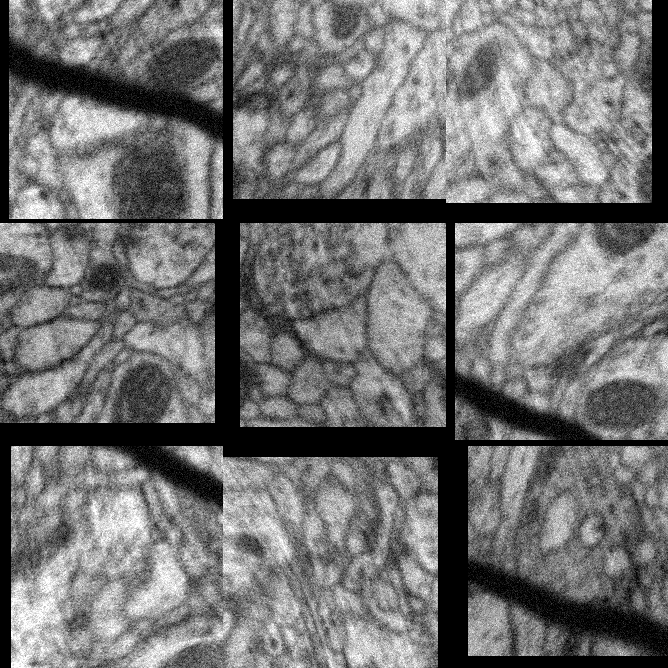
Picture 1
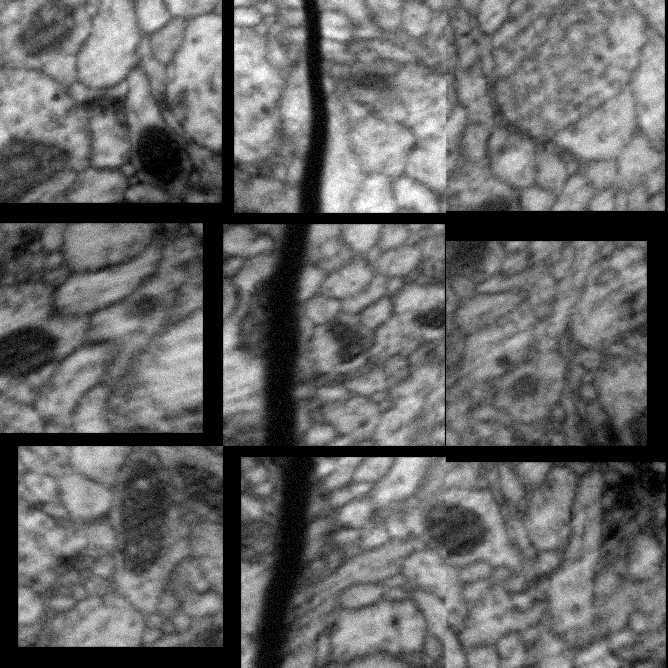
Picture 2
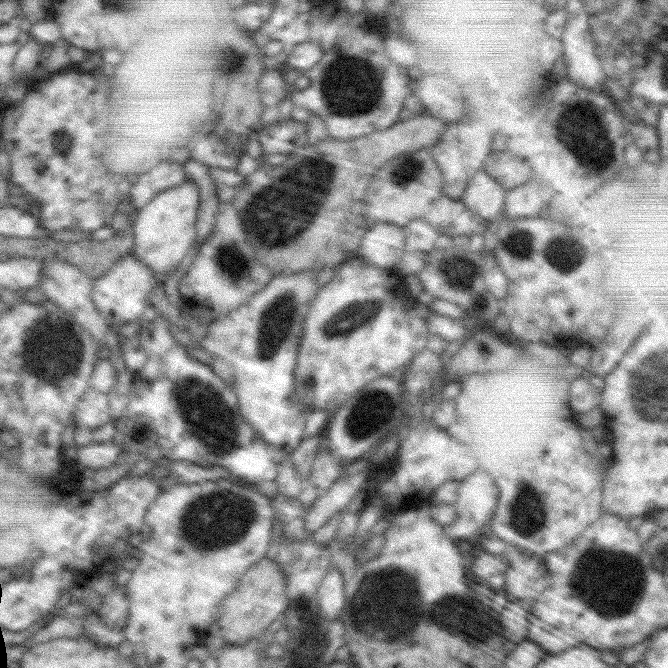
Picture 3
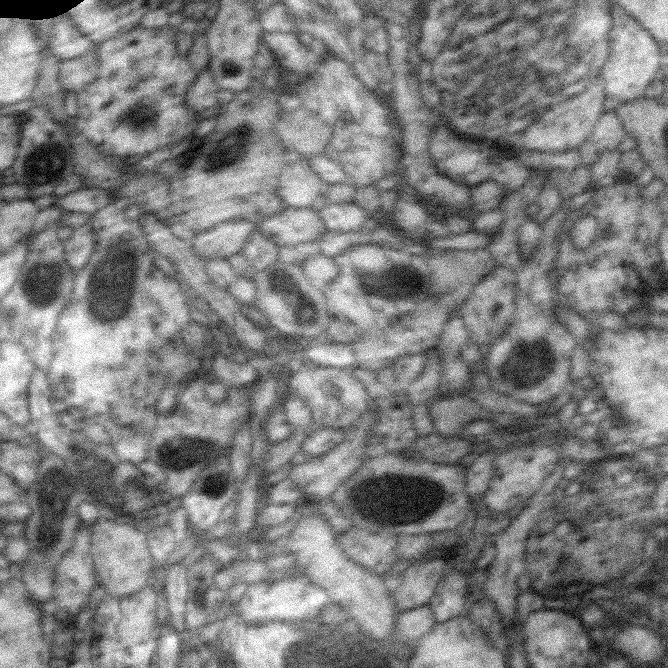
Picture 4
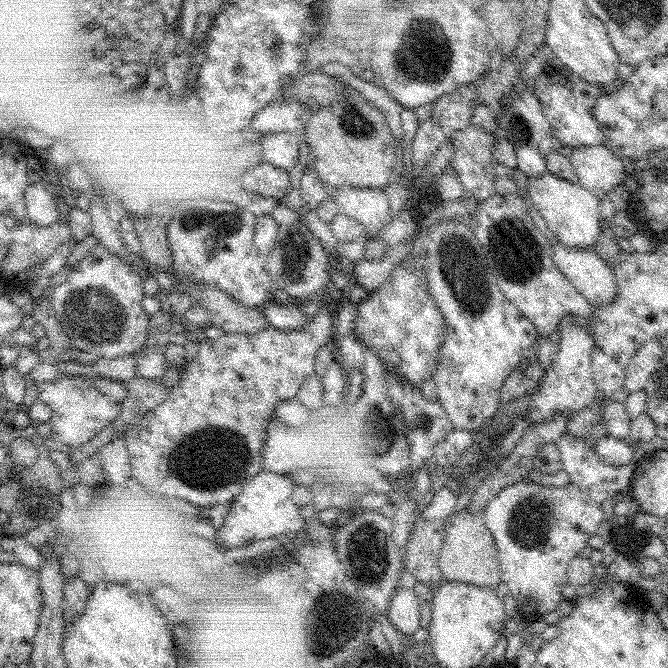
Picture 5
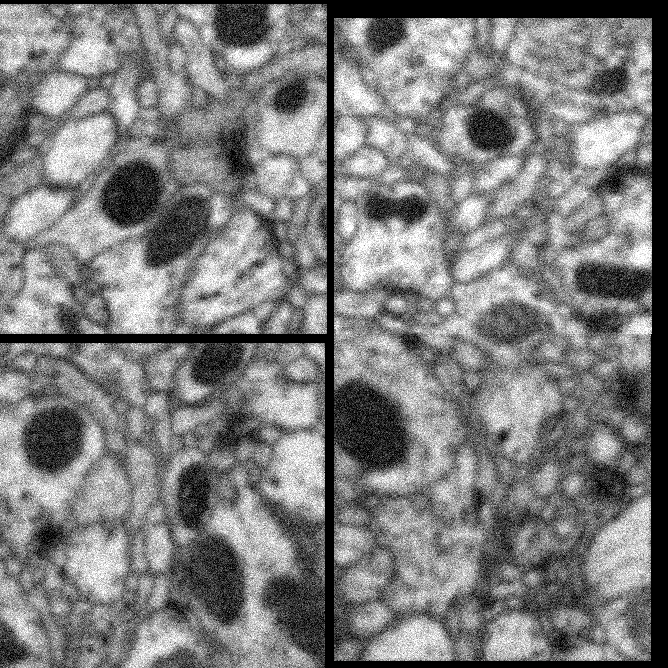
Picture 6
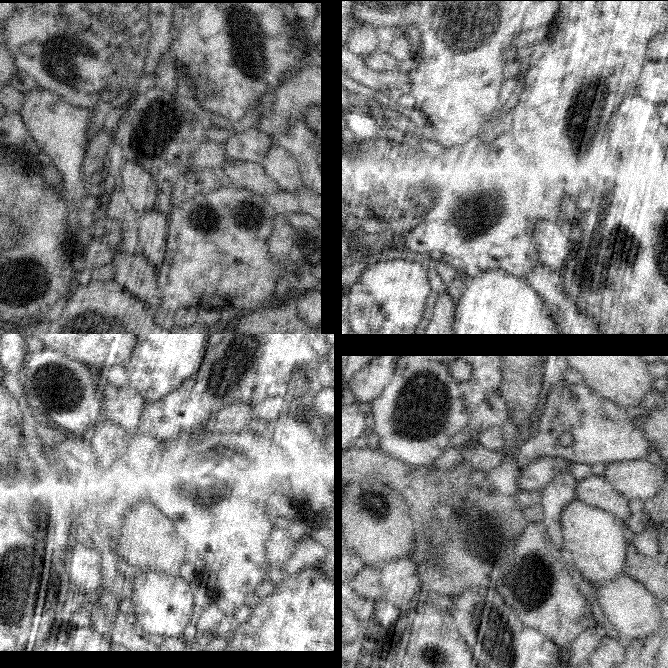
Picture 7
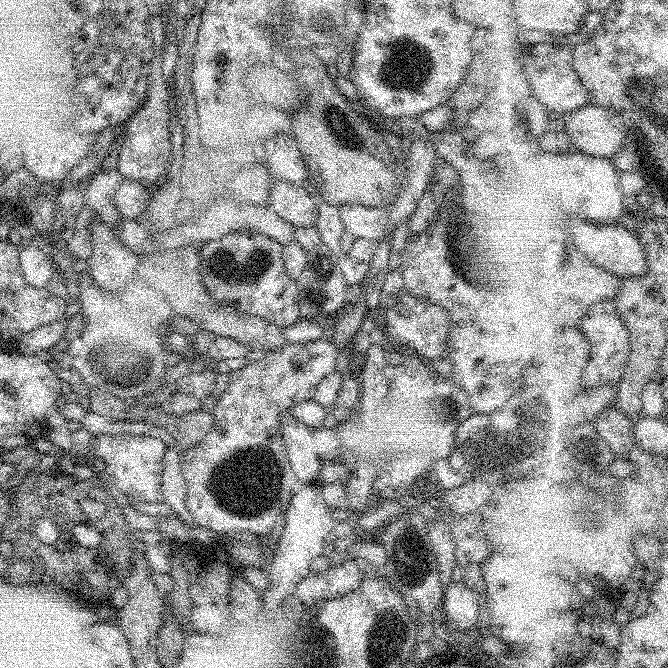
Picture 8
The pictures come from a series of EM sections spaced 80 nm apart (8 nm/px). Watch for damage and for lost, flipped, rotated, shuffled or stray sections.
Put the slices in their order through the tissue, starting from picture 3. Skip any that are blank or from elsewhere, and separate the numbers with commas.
3, 7, 6, 5, 8, 4, 2, 1

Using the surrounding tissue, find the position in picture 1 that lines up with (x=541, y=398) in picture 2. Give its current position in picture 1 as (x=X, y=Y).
(x=293, y=603)

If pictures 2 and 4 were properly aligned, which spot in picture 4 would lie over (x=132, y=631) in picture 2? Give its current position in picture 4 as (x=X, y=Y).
(x=38, y=616)

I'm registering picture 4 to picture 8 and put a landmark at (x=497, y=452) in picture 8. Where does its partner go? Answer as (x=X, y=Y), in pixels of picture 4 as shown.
(x=131, y=498)

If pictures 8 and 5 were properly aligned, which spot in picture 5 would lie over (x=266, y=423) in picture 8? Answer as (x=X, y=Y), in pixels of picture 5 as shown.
(x=237, y=412)

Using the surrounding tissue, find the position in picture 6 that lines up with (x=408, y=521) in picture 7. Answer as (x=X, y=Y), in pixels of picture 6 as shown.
(x=256, y=121)

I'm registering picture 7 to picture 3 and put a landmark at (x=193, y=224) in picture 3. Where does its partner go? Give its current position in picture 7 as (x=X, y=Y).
(x=568, y=542)

